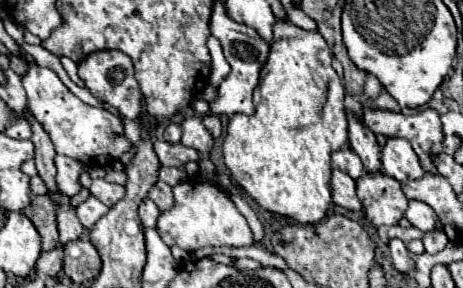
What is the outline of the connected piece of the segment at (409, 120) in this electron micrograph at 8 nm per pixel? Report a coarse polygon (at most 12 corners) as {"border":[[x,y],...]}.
{"border":[[367,106],[363,124],[375,134],[409,140],[423,169],[443,142],[435,108],[405,116]]}

